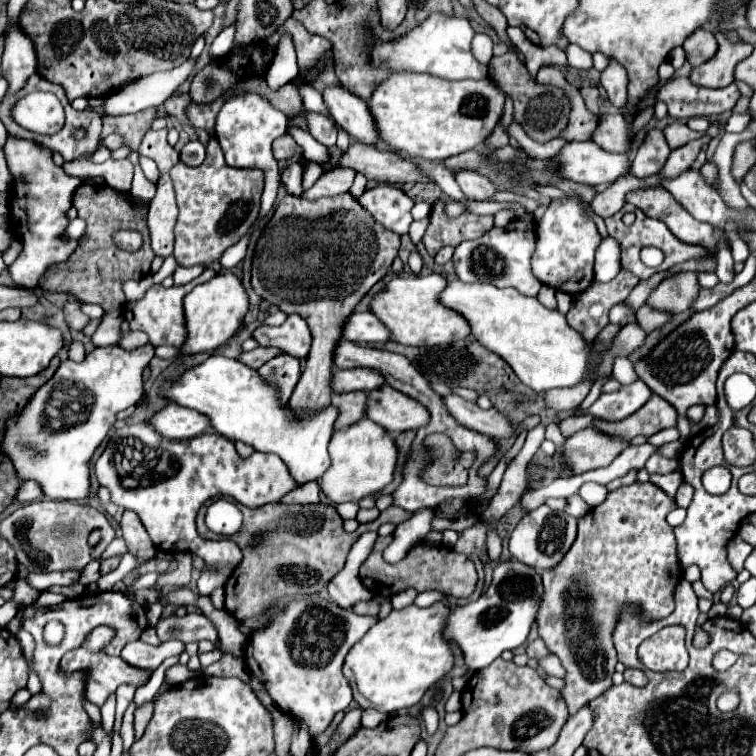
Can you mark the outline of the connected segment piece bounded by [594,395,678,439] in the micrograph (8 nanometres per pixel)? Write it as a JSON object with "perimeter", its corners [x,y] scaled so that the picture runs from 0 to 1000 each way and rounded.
{"perimeter":[[[862,522],[852,538],[847,538],[833,554],[825,554],[820,560],[802,560],[802,557],[788,557],[786,562],[804,575],[817,575],[823,581],[836,581],[841,575],[865,575],[876,567],[894,565],[897,560],[897,546],[892,538],[878,530],[873,522]]]}

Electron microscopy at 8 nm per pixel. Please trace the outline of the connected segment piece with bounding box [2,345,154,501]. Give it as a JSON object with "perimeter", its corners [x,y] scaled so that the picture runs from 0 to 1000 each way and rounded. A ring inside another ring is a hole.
{"perimeter":[[[146,456],[127,459],[108,480],[82,478],[71,499],[8,560],[3,594],[19,610],[24,628],[32,636],[50,636],[66,660],[114,663],[119,657],[119,607],[151,567],[156,544],[188,528],[188,488],[201,472],[201,456],[175,467]]]}

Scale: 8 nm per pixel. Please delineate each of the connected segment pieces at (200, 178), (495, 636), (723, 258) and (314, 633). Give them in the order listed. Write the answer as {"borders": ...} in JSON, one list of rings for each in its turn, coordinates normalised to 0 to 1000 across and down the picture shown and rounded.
{"borders":[[[[286,184],[272,192],[272,210],[262,221],[249,221],[235,213],[225,224],[225,234],[233,253],[233,269],[238,276],[230,303],[230,340],[235,351],[254,353],[270,351],[294,361],[294,335],[315,321],[315,316],[339,292],[344,279],[349,231],[344,224],[312,224],[296,213],[294,194]]],[[[664,739],[653,750],[651,769],[635,792],[614,803],[602,803],[582,782],[563,782],[563,784],[553,784],[548,798],[553,803],[566,803],[574,795],[587,795],[587,799],[593,800],[595,816],[590,827],[590,845],[603,848],[608,853],[619,885],[635,888],[638,882],[648,880],[656,869],[661,869],[669,858],[685,858],[688,853],[696,851],[701,840],[701,829],[709,824],[717,782],[720,779],[717,779],[714,758],[706,755],[706,750],[696,750],[693,745],[685,745],[685,739]]],[[[952,324],[947,343],[950,343],[947,364],[952,366],[955,374],[968,374],[974,361],[971,361],[971,343],[968,343],[968,337],[966,337],[966,329],[963,329],[960,324]]],[[[421,787],[392,792],[349,832],[332,840],[325,874],[336,872],[341,877],[347,903],[362,930],[373,940],[399,948],[410,962],[410,972],[418,975],[447,940],[458,940],[463,933],[466,914],[452,890],[452,880],[463,856],[474,851],[497,821],[497,816],[471,813],[466,806],[450,806],[442,795]]]]}

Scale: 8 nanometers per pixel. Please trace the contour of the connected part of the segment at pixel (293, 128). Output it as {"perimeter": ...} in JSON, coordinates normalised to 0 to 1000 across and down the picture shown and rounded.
{"perimeter":[[[384,165],[381,168],[381,176],[389,181],[389,187],[402,197],[402,205],[399,210],[402,213],[410,213],[410,216],[421,216],[421,218],[429,218],[437,213],[437,202],[434,197],[421,189],[407,173],[399,173],[394,165]]]}

